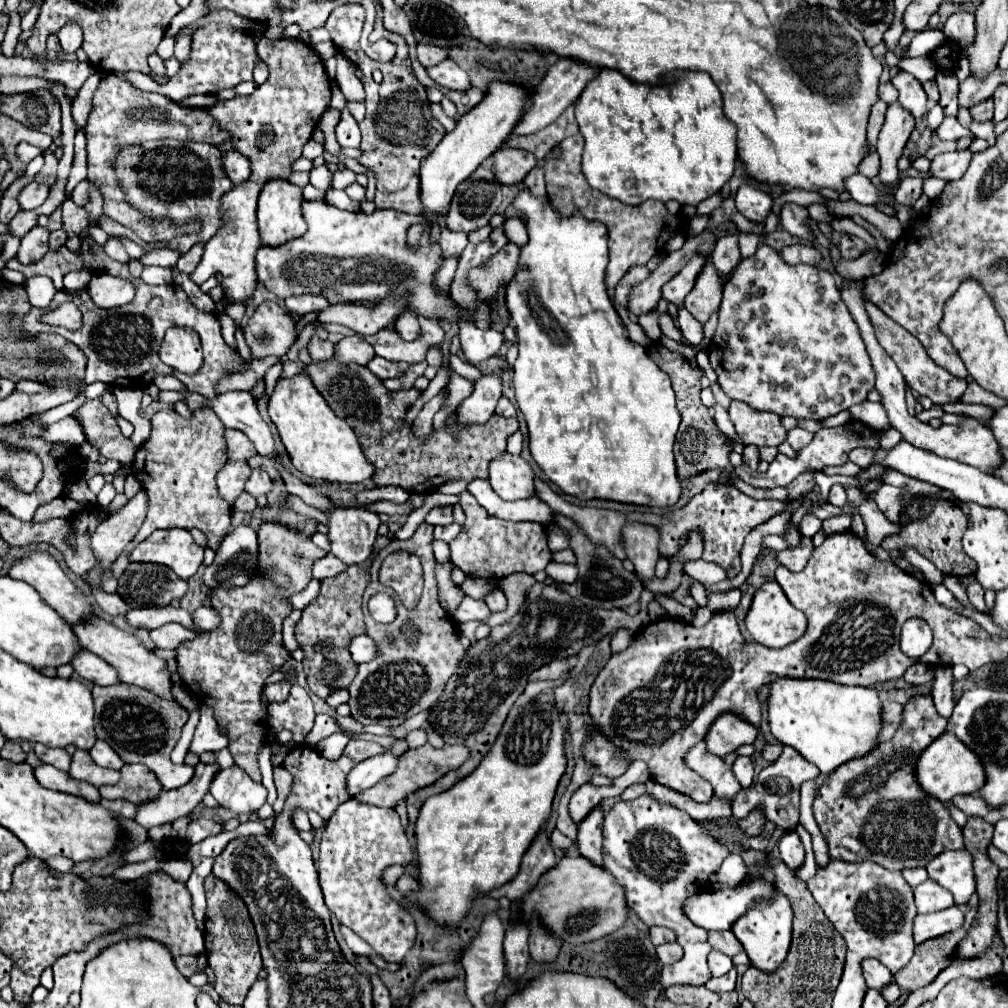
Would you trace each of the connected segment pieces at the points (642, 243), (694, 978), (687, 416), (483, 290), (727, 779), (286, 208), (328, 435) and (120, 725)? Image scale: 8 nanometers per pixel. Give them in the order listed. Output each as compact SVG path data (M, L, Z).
M574 134L572 138L566 138L558 144L558 154L548 154L544 160L544 176L546 176L546 190L550 196L552 206L558 210L562 218L568 218L578 210L586 220L596 220L606 224L608 228L608 248L610 248L610 260L606 266L606 288L608 292L614 290L614 286L620 282L620 278L628 272L632 266L644 266L652 256L656 256L664 244L670 240L674 228L664 222L664 218L678 218L668 216L666 208L658 200L648 200L640 204L638 208L622 204L620 200L614 200L610 196L604 196L602 192L596 192L588 188L586 178L582 176L580 158L582 158L584 138L582 134Z
M646 794L630 802L618 800L604 816L604 866L624 888L628 908L634 910L646 926L666 926L674 930L676 942L684 948L680 962L662 968L664 988L674 984L704 986L712 978L706 962L708 952L712 950L708 944L708 932L696 928L682 914L682 904L688 896L710 888L710 874L720 868L728 854L728 848L708 836L708 832L686 812L668 804L658 804Z
M652 342L646 348L646 352L670 376L672 388L674 388L676 400L678 400L678 410L682 414L682 424L680 424L676 444L674 444L678 476L680 478L692 478L698 472L704 472L704 470L710 470L710 468L730 470L730 462L728 462L728 454L732 452L732 446L728 446L730 438L724 432L720 432L714 418L710 418L708 408L702 406L702 402L700 402L700 390L702 390L700 378L704 376L704 372L700 368L694 368L682 354L670 352L660 342Z
M510 242L498 254L490 256L484 266L470 270L468 284L476 292L476 300L486 304L496 300L500 288L506 288L520 270L518 256L520 256L520 248Z
M704 742L692 746L686 752L684 762L688 762L694 772L704 776L712 784L716 796L726 796L732 800L732 796L742 788L732 772L732 766L728 766L722 758L708 754Z
M270 180L258 200L258 232L262 246L276 248L306 232L300 212L302 188L288 180Z
M296 374L290 380L278 380L278 384L274 388L274 394L270 396L270 402L268 402L270 420L274 422L274 426L280 434L280 440L282 440L294 468L298 472L310 476L312 480L316 480L316 484L324 484L324 482L330 482L330 484L360 484L360 482L372 478L374 476L374 466L364 456L354 430L344 420L340 420L338 416L332 414L328 404L320 396L320 392L316 392L316 388L312 388L312 386L314 384L304 374Z
M122 682L108 688L94 686L92 698L96 704L96 716L94 716L96 736L108 742L126 764L138 762L152 768L156 778L162 782L164 790L172 790L188 784L188 780L194 776L194 768L186 764L176 766L170 760L170 752L180 738L182 726L188 722L188 712L178 702L162 700L160 696L148 690Z

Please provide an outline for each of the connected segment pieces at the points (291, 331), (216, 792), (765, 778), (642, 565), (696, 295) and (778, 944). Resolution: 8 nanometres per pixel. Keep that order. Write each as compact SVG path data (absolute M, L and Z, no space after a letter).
M260 304L256 308L256 322L244 328L244 338L252 360L266 356L282 358L298 338L296 318L278 304Z
M238 766L220 770L210 784L210 794L234 814L254 814L266 802L266 788Z
M784 746L784 752L776 762L772 762L768 768L764 768L758 774L758 780L750 788L742 788L734 800L732 800L732 814L734 818L746 818L750 810L754 810L758 804L764 804L766 818L774 822L776 826L784 830L794 830L798 824L798 804L800 804L800 786L806 780L814 780L820 776L820 770L804 760L794 748Z
M626 524L624 528L624 544L628 552L628 560L634 564L636 574L642 582L654 578L654 568L660 558L656 544L658 544L658 534L656 528L650 528L646 524Z
M708 262L700 272L692 292L686 296L686 310L702 324L710 318L712 312L718 310L722 300L722 278L716 274L716 268Z
M776 890L776 896L770 902L760 902L760 904L756 904L756 908L752 908L744 916L740 916L740 920L736 920L736 924L732 924L732 932L744 946L744 952L748 954L752 966L756 966L764 972L776 970L782 964L782 960L786 958L790 940L792 940L792 908L790 908L788 898Z

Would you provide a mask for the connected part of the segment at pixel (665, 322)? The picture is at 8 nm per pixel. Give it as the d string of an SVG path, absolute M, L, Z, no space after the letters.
M662 314L658 322L660 322L662 336L666 336L666 338L672 338L672 340L676 340L676 342L682 338L682 332L680 332L680 330L676 330L676 326L674 326L674 320L672 320L668 314Z

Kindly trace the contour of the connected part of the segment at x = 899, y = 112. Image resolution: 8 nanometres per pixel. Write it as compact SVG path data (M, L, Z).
M892 102L886 112L886 122L878 136L878 154L880 154L880 174L878 178L884 184L898 182L896 162L902 156L902 150L910 138L910 132L915 128L915 119L908 110L904 110L898 102Z

